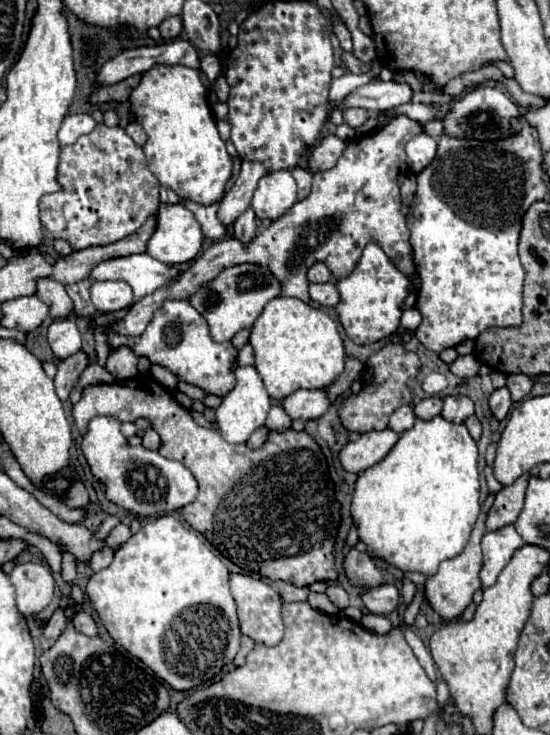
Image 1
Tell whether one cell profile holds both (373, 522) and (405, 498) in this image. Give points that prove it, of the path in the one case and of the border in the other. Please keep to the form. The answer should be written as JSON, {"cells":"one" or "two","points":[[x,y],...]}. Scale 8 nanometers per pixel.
{"cells":"one","points":[[378,509]]}

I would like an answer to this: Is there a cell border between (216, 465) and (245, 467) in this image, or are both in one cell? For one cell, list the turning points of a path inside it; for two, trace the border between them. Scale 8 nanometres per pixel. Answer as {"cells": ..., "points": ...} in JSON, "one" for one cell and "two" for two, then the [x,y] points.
{"cells":"one","points":[[234,465]]}

